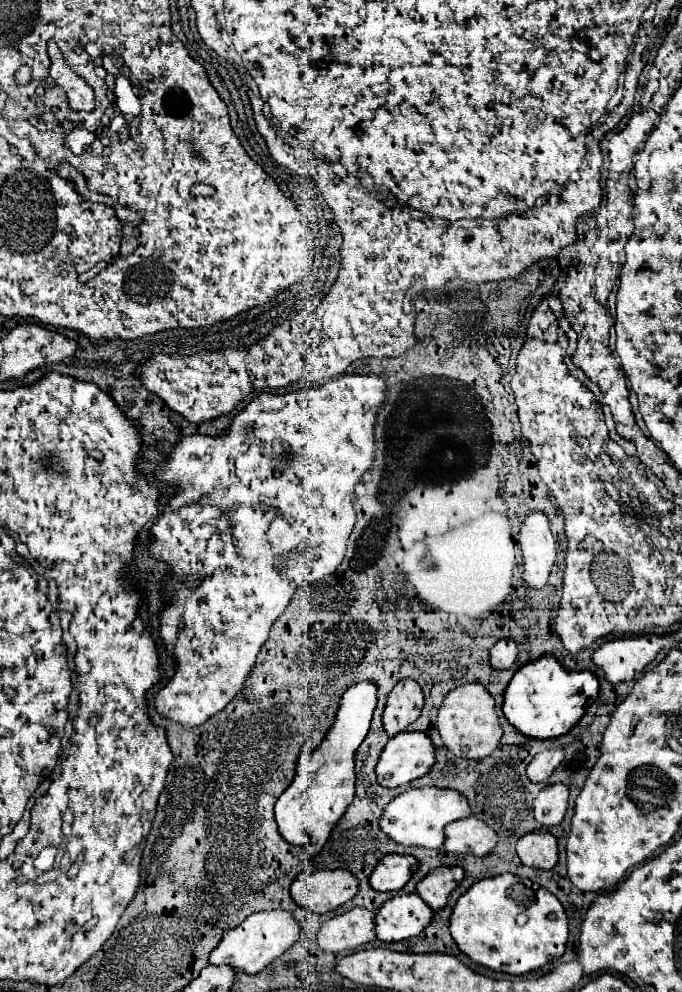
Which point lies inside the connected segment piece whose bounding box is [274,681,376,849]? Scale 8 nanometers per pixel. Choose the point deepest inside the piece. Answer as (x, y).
(307, 811)

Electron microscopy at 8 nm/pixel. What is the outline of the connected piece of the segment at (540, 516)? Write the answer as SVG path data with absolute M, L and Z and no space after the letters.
M544 511L528 513L518 541L524 555L524 581L534 589L542 589L556 561L556 541L550 531L548 515Z

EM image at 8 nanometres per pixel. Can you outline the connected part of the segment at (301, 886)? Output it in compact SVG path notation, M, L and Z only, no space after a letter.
M348 869L302 871L290 887L292 899L312 913L330 913L358 893L360 881Z

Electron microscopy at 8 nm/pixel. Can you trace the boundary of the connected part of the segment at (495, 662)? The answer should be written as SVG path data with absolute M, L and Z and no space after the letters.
M504 637L490 649L490 665L494 669L508 669L518 657L518 645L514 639Z

